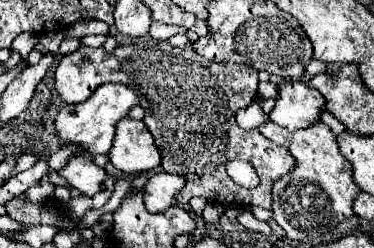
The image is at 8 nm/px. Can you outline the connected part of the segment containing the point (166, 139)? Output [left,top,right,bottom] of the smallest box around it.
[55,39,295,209]

